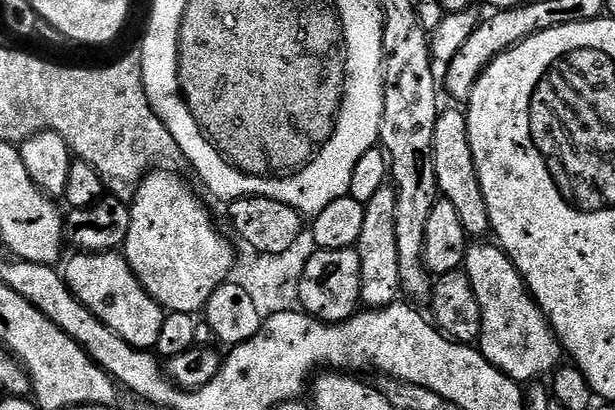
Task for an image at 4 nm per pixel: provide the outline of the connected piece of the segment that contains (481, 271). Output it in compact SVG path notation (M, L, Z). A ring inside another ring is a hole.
M483 241L472 242L475 244L466 248L461 264L479 306L478 350L500 373L520 385L526 385L538 375L550 376L565 355L559 340L507 252L494 242L479 242Z

